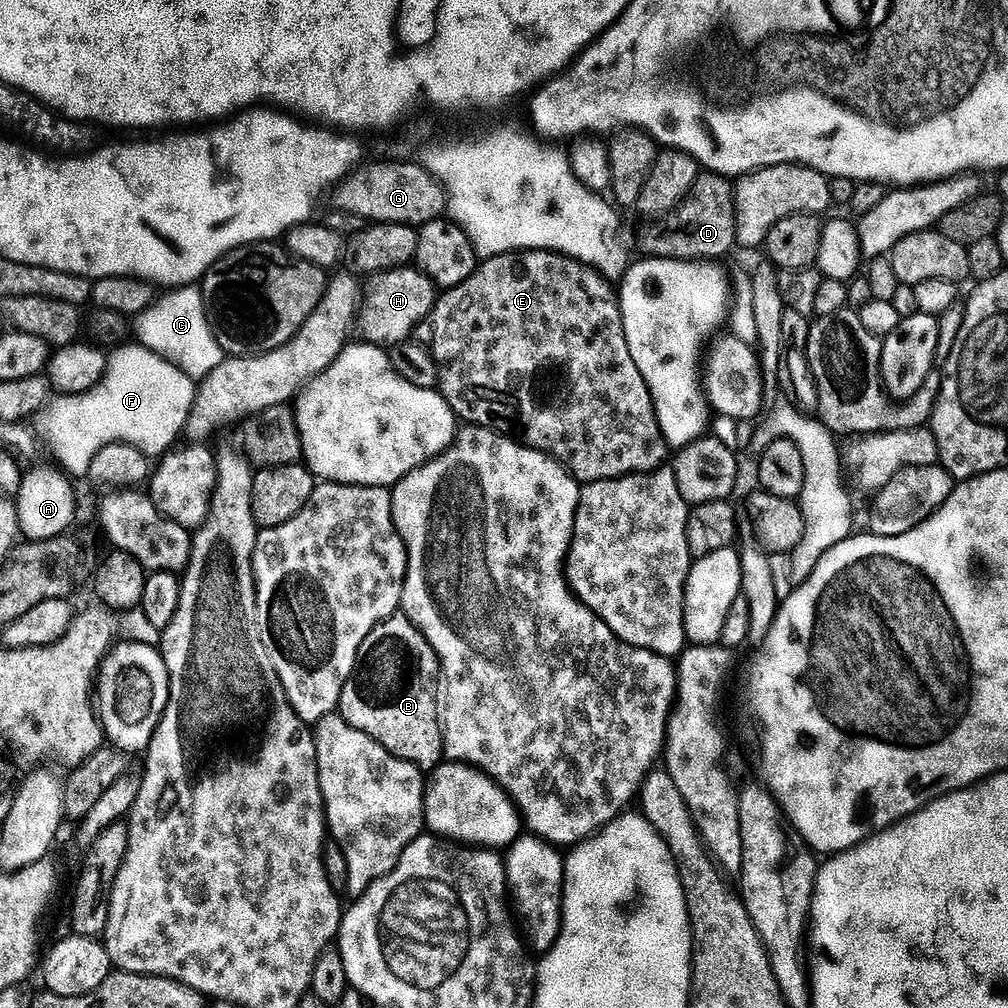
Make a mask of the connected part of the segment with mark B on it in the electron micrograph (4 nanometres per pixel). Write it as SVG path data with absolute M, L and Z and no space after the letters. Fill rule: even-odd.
M397 614L382 622L368 636L370 647L363 653L362 663L346 682L338 715L354 730L362 730L399 760L409 760L421 770L435 770L445 759L442 724L442 669L430 642L407 616Z

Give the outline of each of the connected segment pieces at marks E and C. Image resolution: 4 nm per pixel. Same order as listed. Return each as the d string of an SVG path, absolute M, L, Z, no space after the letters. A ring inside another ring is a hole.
M525 252L523 254L498 256L485 259L476 273L470 278L466 278L466 282L462 282L457 288L447 289L447 291L437 299L436 308L432 311L430 317L430 325L432 324L432 344L430 343L430 351L437 366L437 374L439 376L438 391L440 395L444 397L444 401L448 403L453 412L456 413L457 417L459 417L463 423L465 420L465 425L478 428L490 428L505 438L511 438L519 443L528 445L528 447L534 450L544 452L547 456L551 456L552 459L558 461L581 485L602 482L603 480L617 480L620 476L630 476L637 472L654 472L665 467L667 460L664 459L666 459L668 455L670 456L668 443L664 441L664 435L662 434L660 423L656 417L656 407L652 401L652 395L646 386L646 378L642 378L641 372L638 371L638 366L634 366L634 358L630 358L630 346L626 346L624 319L620 313L620 301L618 299L617 289L612 289L607 283L611 284L599 271L587 267L585 264L580 264L571 257L561 256L554 252Z
M182 286L182 288L166 297L164 295L152 306L135 319L136 334L139 345L148 348L154 353L169 359L173 365L182 370L183 373L193 381L203 381L213 372L218 365L226 359L226 353L212 333L211 319L208 313L208 304L204 299L203 291L196 286Z

